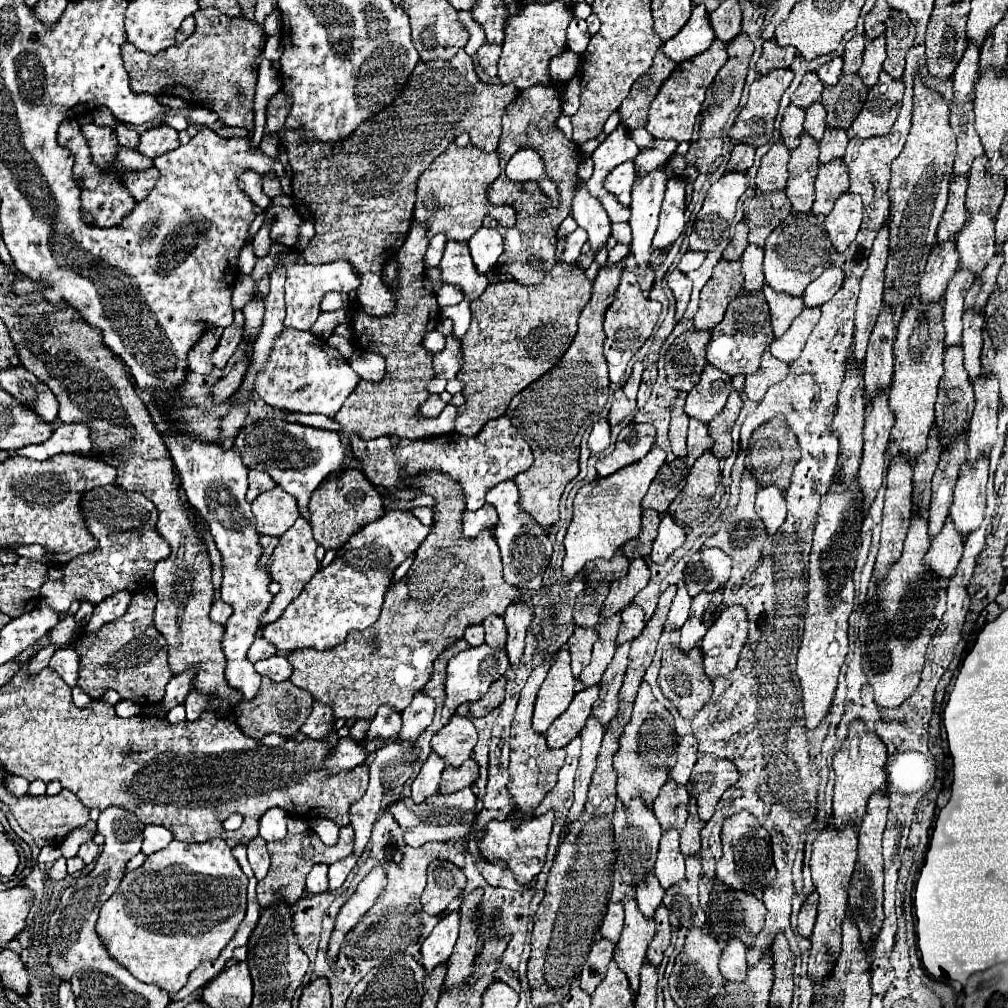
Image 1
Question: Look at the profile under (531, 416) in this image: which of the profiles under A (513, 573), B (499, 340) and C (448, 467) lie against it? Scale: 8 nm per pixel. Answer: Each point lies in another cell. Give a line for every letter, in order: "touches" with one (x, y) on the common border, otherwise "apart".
A: touches (526, 510)
B: touches (563, 353)
C: touches (525, 440)

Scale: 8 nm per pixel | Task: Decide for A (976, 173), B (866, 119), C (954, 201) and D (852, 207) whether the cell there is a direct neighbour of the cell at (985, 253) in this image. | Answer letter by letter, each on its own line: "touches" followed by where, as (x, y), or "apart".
A: touches (982, 212)
B: apart
C: touches (963, 225)
D: apart

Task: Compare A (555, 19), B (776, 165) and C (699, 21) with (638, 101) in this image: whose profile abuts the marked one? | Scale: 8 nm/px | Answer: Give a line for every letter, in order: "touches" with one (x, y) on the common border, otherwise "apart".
A: apart
B: apart
C: touches (668, 56)

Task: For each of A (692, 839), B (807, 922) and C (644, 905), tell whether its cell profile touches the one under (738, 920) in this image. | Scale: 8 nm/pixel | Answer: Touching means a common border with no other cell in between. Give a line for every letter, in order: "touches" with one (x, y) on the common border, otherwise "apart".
A: apart
B: apart
C: apart

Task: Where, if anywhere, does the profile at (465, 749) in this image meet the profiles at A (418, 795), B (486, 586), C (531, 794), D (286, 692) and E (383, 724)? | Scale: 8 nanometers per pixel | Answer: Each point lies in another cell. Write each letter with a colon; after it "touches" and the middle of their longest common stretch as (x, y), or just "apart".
A: touches (440, 757)
B: apart
C: apart
D: apart
E: apart

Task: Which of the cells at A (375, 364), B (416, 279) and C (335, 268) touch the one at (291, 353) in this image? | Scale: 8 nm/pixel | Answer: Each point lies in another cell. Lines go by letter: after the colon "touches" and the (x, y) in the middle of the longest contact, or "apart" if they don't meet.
A: touches (354, 370)
B: touches (346, 398)
C: touches (296, 328)

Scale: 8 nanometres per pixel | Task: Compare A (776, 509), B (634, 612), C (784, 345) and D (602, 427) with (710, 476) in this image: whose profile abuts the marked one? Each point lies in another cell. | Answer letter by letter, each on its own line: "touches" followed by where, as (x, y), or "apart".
A: apart
B: apart
C: apart
D: apart

